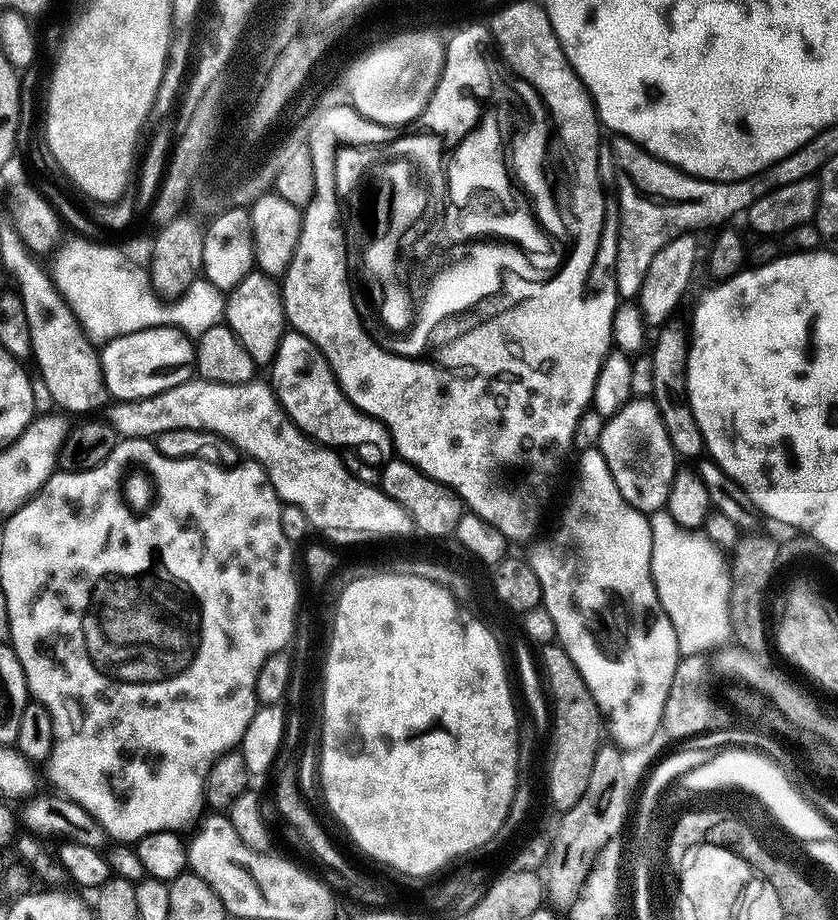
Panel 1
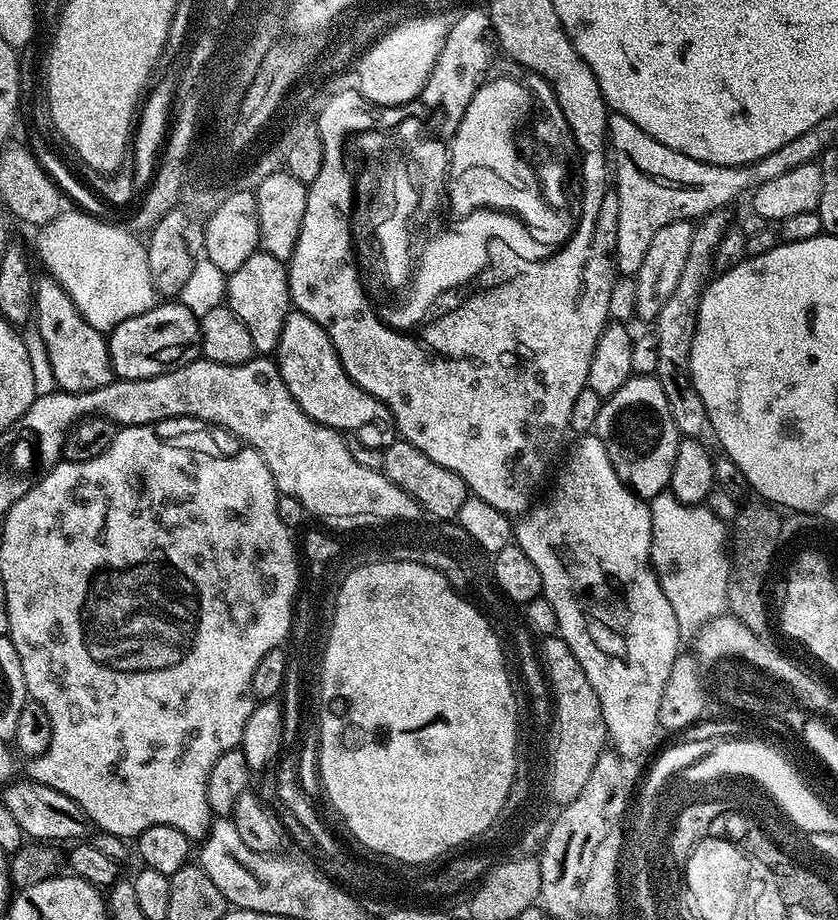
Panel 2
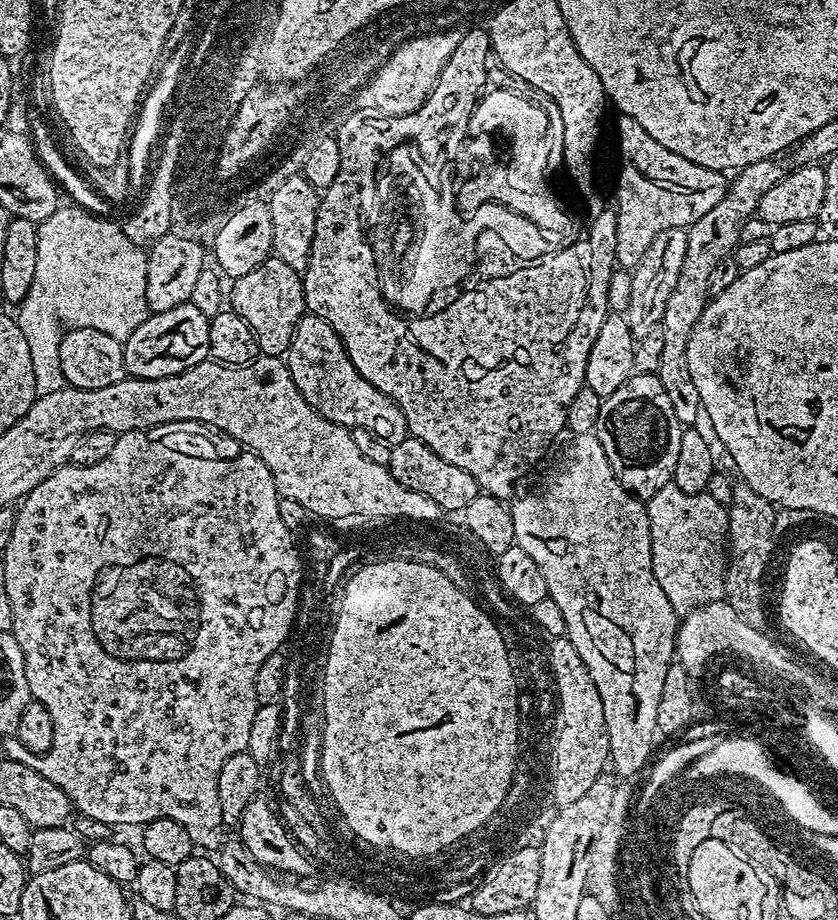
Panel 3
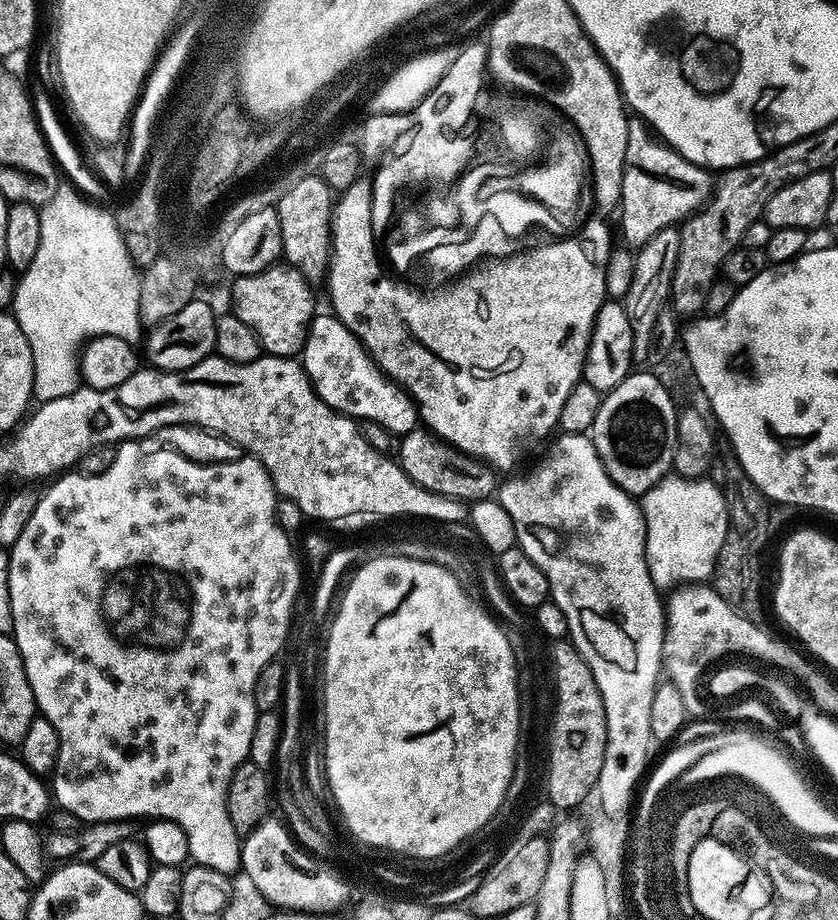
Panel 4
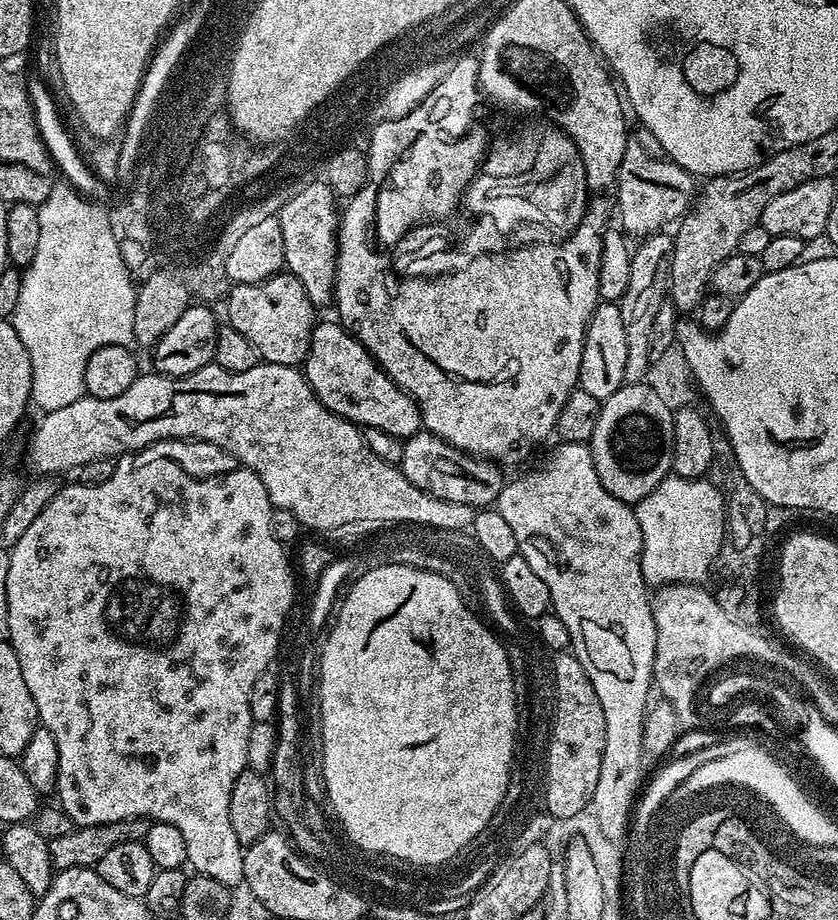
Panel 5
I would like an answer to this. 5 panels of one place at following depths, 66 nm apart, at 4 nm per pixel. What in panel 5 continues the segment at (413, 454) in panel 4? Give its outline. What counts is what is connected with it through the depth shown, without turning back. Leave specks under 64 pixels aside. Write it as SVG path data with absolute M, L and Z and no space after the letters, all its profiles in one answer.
M427 430L415 432L404 440L404 453L398 467L414 486L431 492L433 496L465 504L474 510L495 505L506 483L506 476L500 473L502 468L499 463L460 451L455 445L448 444L442 437Z

